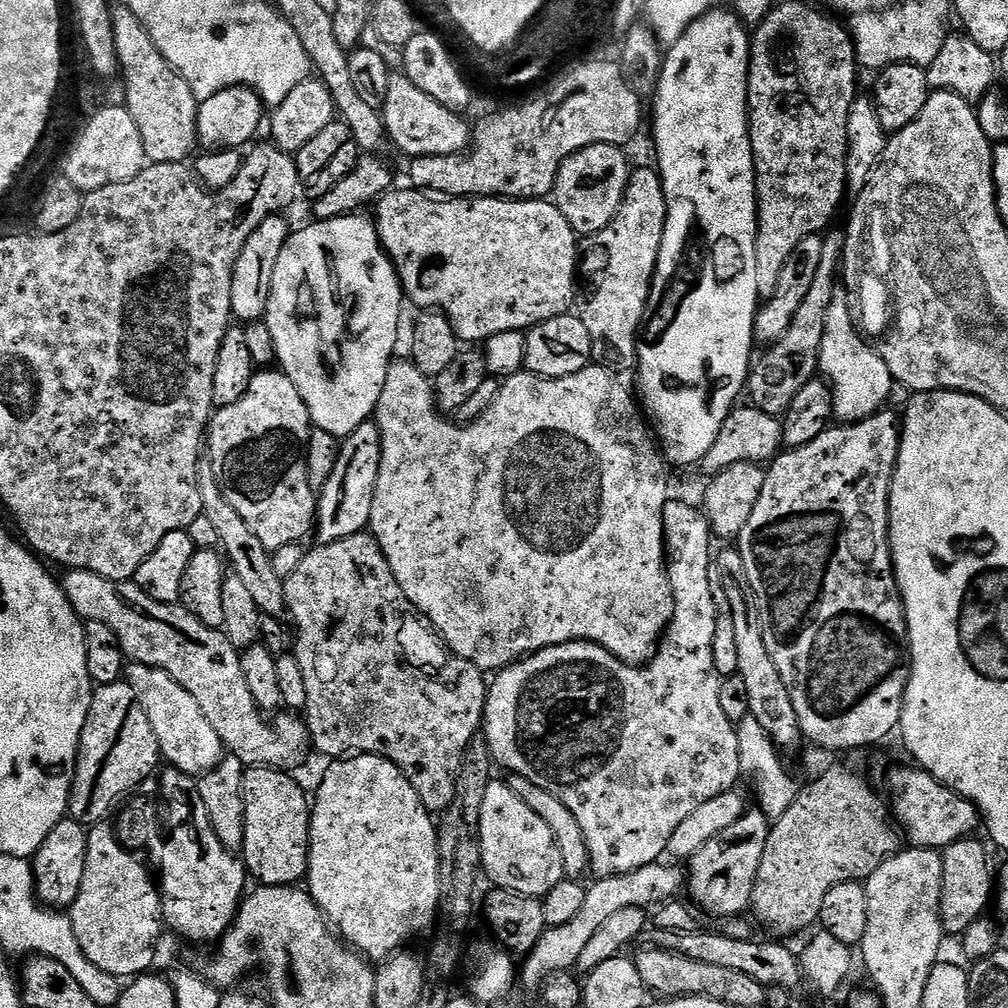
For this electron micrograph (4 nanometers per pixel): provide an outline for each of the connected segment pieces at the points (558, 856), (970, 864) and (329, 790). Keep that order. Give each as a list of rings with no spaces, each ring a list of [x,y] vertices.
[[[494,778],[486,786],[486,798],[482,801],[482,822],[480,823],[480,849],[484,863],[485,877],[495,887],[505,888],[527,896],[543,896],[558,882],[566,879],[562,866],[562,853],[558,842],[554,842],[554,830],[514,790],[507,782]]]
[[[965,838],[943,849],[942,898],[940,899],[940,921],[949,937],[959,937],[971,923],[988,912],[994,900],[994,864],[988,861],[985,841]]]
[[[352,754],[347,758],[336,758],[324,772],[320,785],[316,788],[316,796],[311,801],[312,829],[310,830],[310,846],[308,847],[308,875],[306,877],[307,891],[311,892],[314,902],[324,915],[329,925],[338,933],[345,944],[356,949],[361,956],[372,962],[383,962],[395,952],[401,951],[415,936],[431,929],[436,922],[436,913],[440,910],[440,855],[438,854],[437,825],[433,813],[422,806],[414,786],[404,777],[404,772],[394,766],[385,756],[369,756],[367,754]]]

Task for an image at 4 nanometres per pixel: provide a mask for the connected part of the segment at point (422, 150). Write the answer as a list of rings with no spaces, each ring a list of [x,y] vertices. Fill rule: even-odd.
[[[394,74],[390,78],[382,115],[387,139],[391,143],[393,140],[397,150],[405,152],[408,158],[459,156],[469,147],[474,136],[473,129],[468,129],[461,113],[451,112],[446,106],[434,102],[430,94],[422,94],[422,90],[418,90],[418,86],[414,86],[414,82],[403,74]]]

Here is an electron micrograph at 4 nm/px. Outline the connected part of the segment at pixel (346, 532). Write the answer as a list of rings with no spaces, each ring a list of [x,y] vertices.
[[[375,422],[358,426],[358,430],[343,437],[338,462],[334,462],[334,474],[330,474],[326,486],[318,493],[314,532],[320,535],[319,543],[338,542],[368,528],[381,458],[380,431]]]

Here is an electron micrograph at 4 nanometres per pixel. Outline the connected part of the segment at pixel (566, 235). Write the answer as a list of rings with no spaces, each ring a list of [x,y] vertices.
[[[405,186],[401,192],[396,191],[387,191],[374,204],[374,210],[376,210],[374,223],[380,244],[396,266],[396,277],[400,280],[400,286],[404,290],[407,303],[409,305],[417,304],[417,309],[420,310],[439,310],[450,322],[450,326],[454,326],[456,336],[462,342],[468,342],[468,340],[483,342],[490,339],[494,334],[524,332],[527,329],[535,328],[537,324],[546,322],[550,318],[565,315],[573,307],[578,295],[578,237],[570,226],[570,222],[566,222],[562,210],[558,210],[551,199],[517,200],[498,196],[433,198],[423,191],[413,190],[408,186]]]

